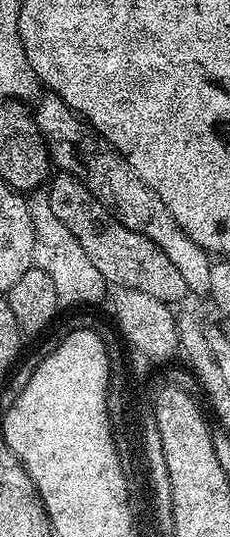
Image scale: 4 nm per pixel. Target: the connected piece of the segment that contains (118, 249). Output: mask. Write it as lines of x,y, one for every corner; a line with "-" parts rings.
59,172
54,178
47,190
53,213
57,215
57,220
61,220
61,224
65,224
65,228
69,228
69,232
73,232
73,236
77,236
81,248
85,248
89,260
97,264
97,272
101,272
108,284
125,290
149,292
149,296
157,296
157,300
168,304
175,304
178,298
188,297
184,277
153,240
119,223
95,198
87,183
74,173

